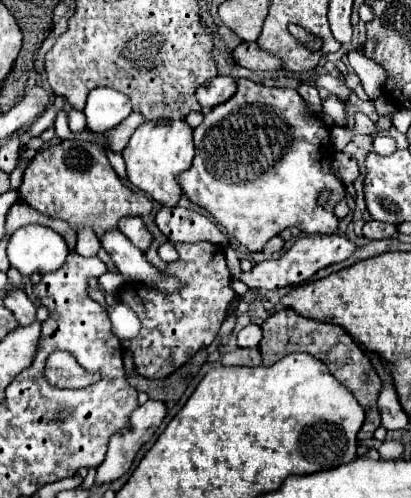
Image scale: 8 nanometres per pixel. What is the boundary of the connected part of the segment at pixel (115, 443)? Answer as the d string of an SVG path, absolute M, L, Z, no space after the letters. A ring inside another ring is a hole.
M147 400L143 406L135 408L129 416L129 424L111 436L107 456L97 468L95 482L113 482L121 478L133 464L139 448L149 442L165 418L165 404L159 400Z

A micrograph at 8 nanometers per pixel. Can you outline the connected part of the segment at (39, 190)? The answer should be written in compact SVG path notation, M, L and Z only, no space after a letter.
M63 140L39 150L27 166L17 194L37 212L67 222L75 232L89 228L99 240L105 232L117 230L121 218L153 212L153 202L143 192L135 192L119 180L99 144L79 140Z

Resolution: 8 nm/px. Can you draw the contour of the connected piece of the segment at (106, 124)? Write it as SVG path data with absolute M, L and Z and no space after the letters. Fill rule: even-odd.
M95 88L91 90L83 112L87 116L89 130L107 132L121 124L133 112L133 106L129 96L123 96L123 92L113 88Z

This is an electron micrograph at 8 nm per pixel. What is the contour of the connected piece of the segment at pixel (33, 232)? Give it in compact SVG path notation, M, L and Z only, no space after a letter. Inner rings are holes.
M23 226L9 238L9 246L7 246L7 258L11 268L19 270L23 276L31 276L33 272L39 272L39 274L55 272L65 264L67 254L69 254L69 248L63 236L47 226Z

